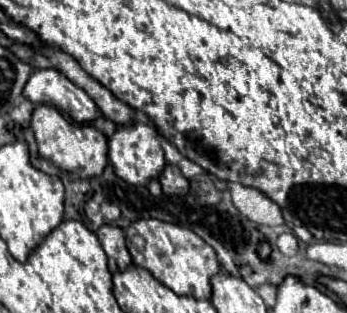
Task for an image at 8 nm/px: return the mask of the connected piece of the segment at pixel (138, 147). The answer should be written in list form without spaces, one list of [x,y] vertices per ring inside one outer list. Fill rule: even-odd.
[[[136,121],[130,127],[118,127],[114,137],[108,141],[108,147],[108,159],[114,167],[114,173],[130,185],[148,185],[148,181],[160,177],[166,165],[164,151],[160,147],[160,141],[156,139],[156,131],[140,121]]]

